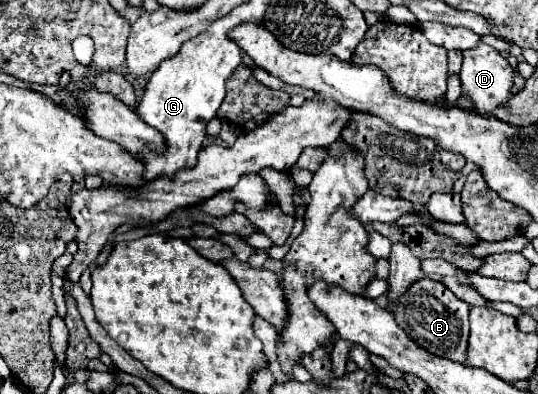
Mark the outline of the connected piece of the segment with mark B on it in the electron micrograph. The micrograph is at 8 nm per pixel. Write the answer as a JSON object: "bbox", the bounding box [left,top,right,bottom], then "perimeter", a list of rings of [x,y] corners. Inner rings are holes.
{"bbox":[396,278,470,362],"perimeter":[[[424,278],[414,282],[408,292],[398,302],[396,322],[406,330],[406,334],[424,350],[448,358],[452,362],[466,362],[468,346],[468,312],[470,306],[458,300],[444,284]]]}

